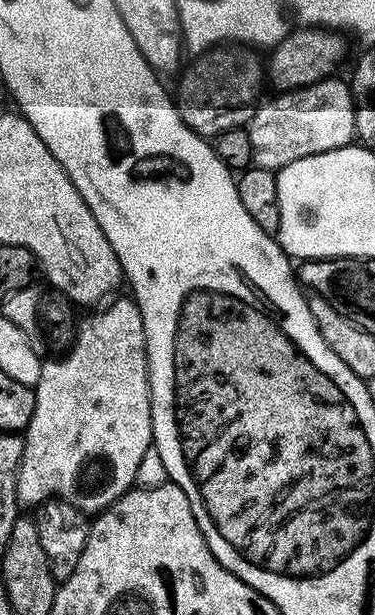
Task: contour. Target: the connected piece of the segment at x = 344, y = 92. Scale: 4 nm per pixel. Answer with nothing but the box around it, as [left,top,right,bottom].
[247,80,354,171]

